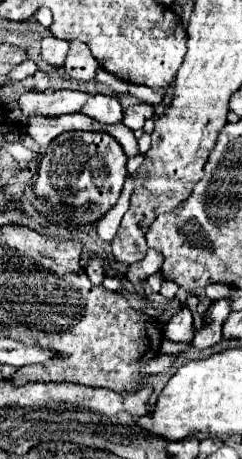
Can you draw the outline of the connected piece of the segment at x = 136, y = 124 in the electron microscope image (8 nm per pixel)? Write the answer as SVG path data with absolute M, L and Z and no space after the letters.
M140 101L140 103L136 103L136 105L132 105L124 111L122 123L126 127L130 127L132 131L136 131L136 129L142 129L144 121L152 119L152 117L154 117L154 105L146 103L146 101Z

